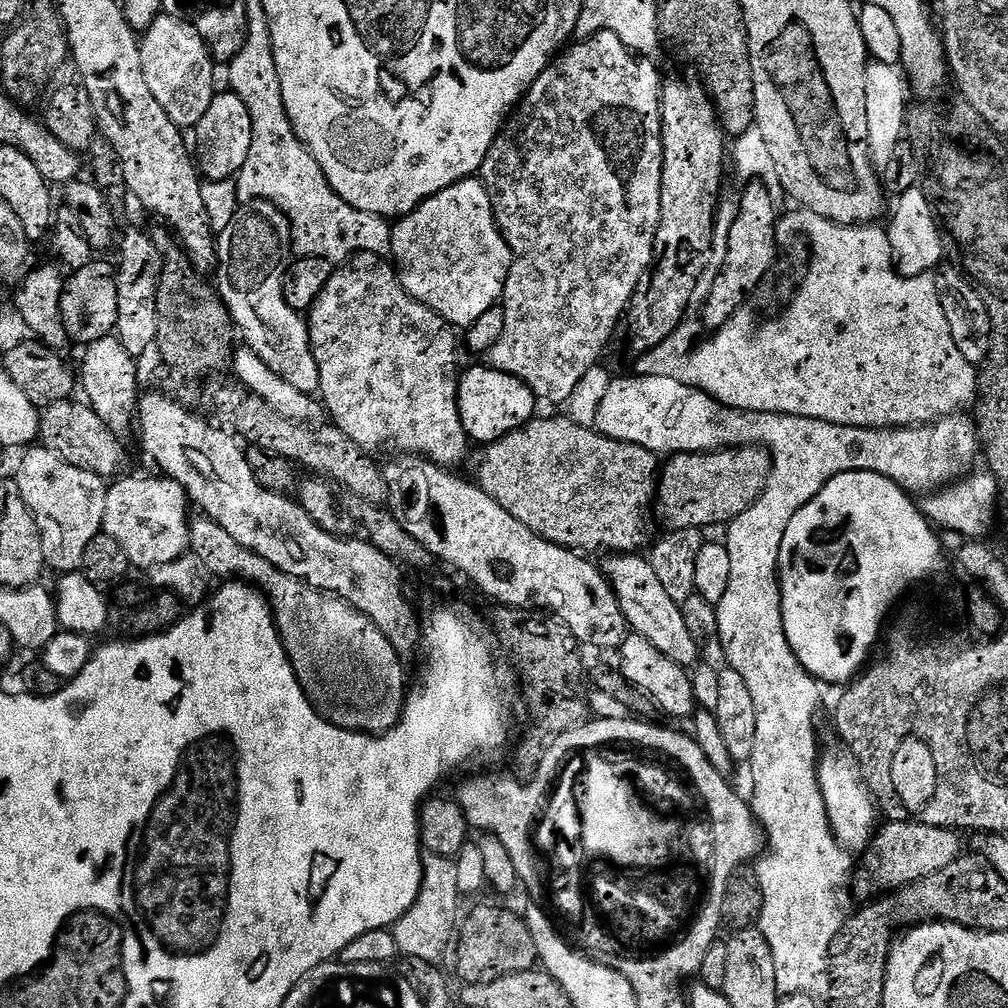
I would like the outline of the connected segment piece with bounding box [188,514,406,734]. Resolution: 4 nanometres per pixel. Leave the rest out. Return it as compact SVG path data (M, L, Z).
M200 514L191 521L188 529L190 552L202 559L209 574L214 578L235 578L247 582L264 593L272 617L276 619L276 630L284 649L288 651L288 661L296 675L296 681L308 696L308 701L324 719L329 720L336 728L344 728L347 732L362 732L365 734L383 734L395 728L400 716L404 713L406 687L404 688L404 664L396 647L388 641L388 636L378 630L378 626L366 614L356 609L355 604L328 592L319 592L304 584L298 578L278 570L266 558L246 550L239 542L234 542L218 522Z

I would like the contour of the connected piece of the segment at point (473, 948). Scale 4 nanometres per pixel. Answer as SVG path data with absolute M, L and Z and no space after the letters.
M476 908L466 920L467 916L454 948L456 972L464 984L486 984L519 972L531 972L537 967L534 938L527 919L521 913L519 916L508 908Z

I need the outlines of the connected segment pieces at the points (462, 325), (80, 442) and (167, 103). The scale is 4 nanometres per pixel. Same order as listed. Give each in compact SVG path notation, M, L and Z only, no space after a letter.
M479 178L459 180L457 184L423 200L412 213L403 217L392 229L390 256L406 294L430 306L430 310L437 312L447 324L460 330L467 330L482 318L482 314L486 314L486 310L501 303L512 265L512 251L496 225L490 194Z
M60 401L43 409L40 418L39 443L54 454L58 454L66 462L70 462L70 466L78 466L82 470L90 470L94 474L105 478L115 477L117 475L115 472L119 470L120 463L124 460L124 448L120 445L123 443L120 443L118 438L105 426L102 418L98 418L98 414L93 408L89 407L87 403L80 402L78 404L74 401Z
M161 14L142 33L140 53L142 70L146 74L146 86L150 86L150 94L158 98L162 110L166 110L166 114L170 114L170 118L182 130L195 129L202 114L210 110L212 97L218 92L216 76L212 73L212 54L198 30L194 30L194 26L184 20Z

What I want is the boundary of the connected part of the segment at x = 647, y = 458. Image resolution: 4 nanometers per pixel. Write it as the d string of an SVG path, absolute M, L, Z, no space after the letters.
M552 416L549 420L533 418L518 430L498 438L493 444L487 445L480 456L480 473L474 476L475 483L480 485L482 491L490 494L502 510L514 514L518 522L525 524L534 534L538 534L543 540L549 540L552 544L557 544L563 548L573 549L581 554L592 554L588 552L600 552L599 554L636 554L648 540L648 516L653 515L654 501L656 498L656 485L662 467L662 460L657 453L646 450L642 446L634 446L626 442L618 442L609 436L603 436L597 432L595 427L583 428L580 424L575 424L572 420L567 420L564 416Z

